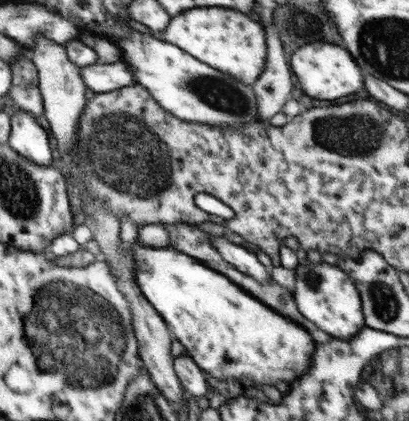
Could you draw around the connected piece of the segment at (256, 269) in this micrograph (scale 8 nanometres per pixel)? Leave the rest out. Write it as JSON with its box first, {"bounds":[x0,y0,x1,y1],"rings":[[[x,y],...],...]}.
{"bounds":[208,235,272,282],"rings":[[[208,235],[212,245],[221,253],[223,260],[232,264],[239,272],[253,277],[259,282],[272,280],[269,268],[265,267],[256,257],[255,253],[247,250],[245,245],[231,243],[225,237]]]}

